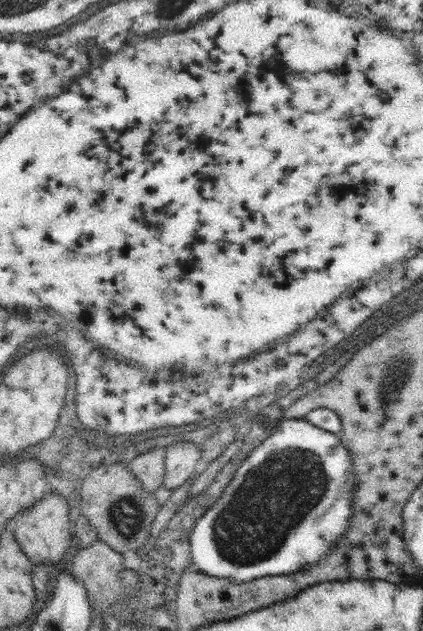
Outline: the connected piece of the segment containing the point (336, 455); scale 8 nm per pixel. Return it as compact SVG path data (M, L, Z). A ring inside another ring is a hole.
M282 417L278 421L278 425L274 427L274 431L268 433L268 437L258 447L254 447L254 451L250 451L250 455L240 463L240 467L236 469L234 477L230 479L230 483L222 491L220 499L192 527L192 533L190 533L190 555L192 555L192 561L206 575L234 579L236 583L240 583L240 581L254 581L256 577L262 577L262 575L292 573L292 571L302 569L304 565L314 565L316 561L322 559L322 555L326 555L330 551L332 543L346 531L346 527L350 523L350 515L352 515L350 513L350 497L352 497L352 491L354 491L354 479L356 479L356 475L352 471L352 461L350 461L348 449L340 441L340 435L332 435L332 433L328 433L324 429L318 429L312 423L308 423L306 419L284 419Z

